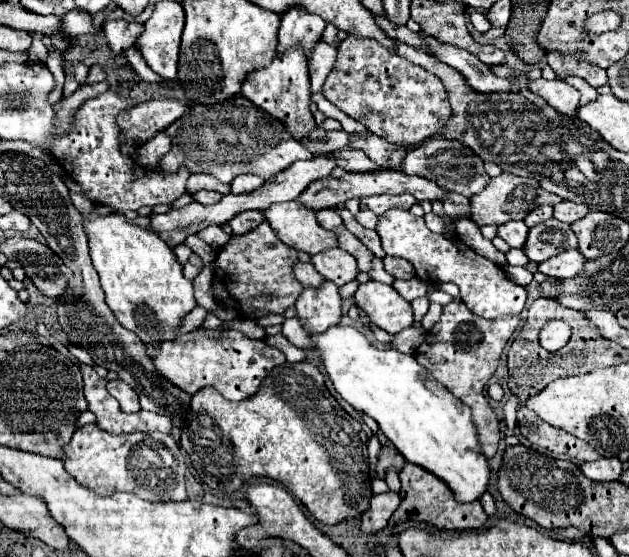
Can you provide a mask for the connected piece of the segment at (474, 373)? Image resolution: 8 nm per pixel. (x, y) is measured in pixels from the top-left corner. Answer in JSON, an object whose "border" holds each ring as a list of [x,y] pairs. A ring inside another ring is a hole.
{"border":[[[452,300],[450,304],[442,306],[440,320],[434,324],[434,328],[426,334],[426,340],[416,350],[416,362],[424,366],[438,382],[442,382],[456,398],[460,398],[472,408],[472,418],[478,428],[480,446],[486,458],[496,456],[500,430],[498,430],[496,414],[490,408],[488,398],[484,394],[484,386],[496,372],[502,350],[510,340],[510,336],[514,334],[514,330],[518,328],[518,324],[520,324],[520,316],[486,320],[468,312],[462,300]]]}

